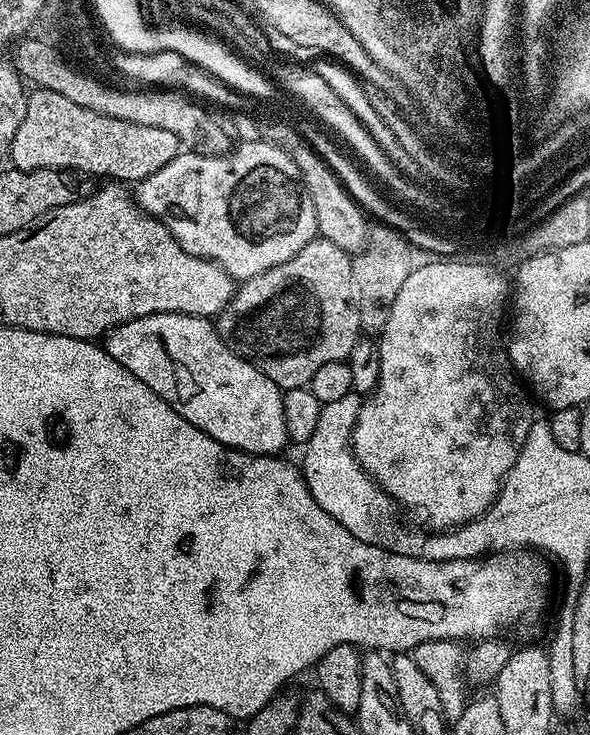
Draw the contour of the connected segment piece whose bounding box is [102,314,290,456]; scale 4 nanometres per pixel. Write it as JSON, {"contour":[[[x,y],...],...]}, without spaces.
{"contour":[[[150,314],[142,318],[134,318],[122,326],[113,328],[103,341],[102,347],[110,354],[110,358],[114,358],[114,362],[126,366],[126,370],[130,370],[130,374],[134,374],[134,378],[142,378],[142,382],[146,382],[146,386],[150,386],[150,390],[154,390],[154,394],[158,394],[171,408],[178,410],[178,414],[182,414],[182,418],[186,418],[186,422],[198,426],[198,430],[210,434],[210,438],[222,442],[226,448],[236,448],[240,452],[249,452],[255,456],[275,456],[283,453],[284,447],[289,447],[290,441],[284,417],[284,392],[274,382],[270,382],[270,378],[266,378],[266,374],[262,374],[262,370],[258,370],[248,360],[234,354],[227,339],[216,331],[216,325],[209,317],[191,316],[190,314]]]}

